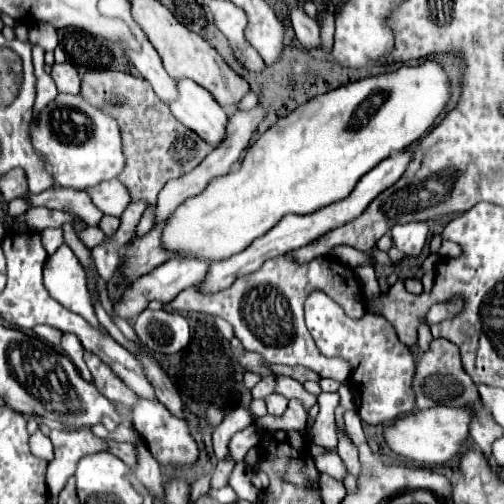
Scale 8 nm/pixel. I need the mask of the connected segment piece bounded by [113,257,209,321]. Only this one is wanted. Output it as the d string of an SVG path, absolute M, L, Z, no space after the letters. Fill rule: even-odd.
M173 257L173 259L165 261L163 265L159 265L157 269L153 269L151 273L147 273L147 275L139 277L137 281L133 281L133 283L123 291L123 295L119 297L119 301L113 303L113 311L115 311L117 317L121 317L121 319L125 319L125 321L131 321L131 319L135 319L141 311L145 311L147 305L149 305L153 299L157 299L157 301L161 301L161 303L169 303L169 301L173 301L183 289L195 287L195 285L205 277L207 267L209 267L207 261L177 259L177 257Z

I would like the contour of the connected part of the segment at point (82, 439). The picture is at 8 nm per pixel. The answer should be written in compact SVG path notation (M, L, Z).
M53 429L49 439L55 447L55 459L47 467L47 489L55 499L63 489L63 485L67 483L67 477L75 473L79 459L91 453L105 451L107 441L101 437L95 437L89 429L81 429L73 433Z

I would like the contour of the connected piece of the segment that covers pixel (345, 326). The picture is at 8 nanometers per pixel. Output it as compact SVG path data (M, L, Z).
M311 291L305 301L305 323L325 357L341 357L351 365L347 385L353 393L357 413L365 423L389 423L415 409L415 359L385 317L365 313L361 319L351 319L327 293Z

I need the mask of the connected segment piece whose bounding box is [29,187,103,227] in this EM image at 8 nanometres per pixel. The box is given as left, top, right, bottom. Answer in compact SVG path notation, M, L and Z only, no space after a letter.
M65 187L47 189L39 195L29 195L29 203L33 207L47 207L47 209L59 209L65 213L73 213L81 217L85 223L89 223L91 227L99 225L103 217L103 213L93 205L87 191L77 191L77 189L65 189Z

